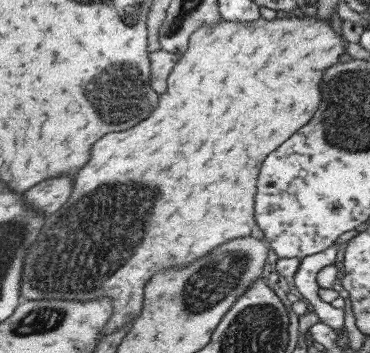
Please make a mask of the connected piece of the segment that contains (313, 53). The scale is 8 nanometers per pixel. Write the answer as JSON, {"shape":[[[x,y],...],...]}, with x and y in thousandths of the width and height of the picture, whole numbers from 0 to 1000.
{"shape":[[[700,48],[695,57],[659,65],[619,62],[600,54],[578,71],[559,71],[535,79],[511,105],[505,142],[486,156],[478,181],[462,195],[451,224],[449,258],[427,269],[427,297],[411,320],[381,346],[373,346],[351,365],[332,374],[300,374],[257,402],[246,425],[241,459],[208,487],[203,527],[192,561],[170,584],[132,609],[116,637],[116,657],[78,703],[78,720],[68,725],[62,754],[62,793],[57,793],[57,833],[78,850],[111,850],[111,844],[159,844],[159,850],[246,850],[246,844],[278,844],[295,839],[311,861],[311,884],[295,907],[295,918],[278,929],[278,952],[311,941],[311,929],[327,929],[332,918],[370,901],[386,867],[386,816],[403,799],[403,788],[462,754],[500,754],[516,748],[535,731],[554,728],[586,703],[597,688],[616,680],[643,677],[678,663],[695,629],[686,615],[686,561],[695,544],[695,493],[705,476],[705,459],[732,436],[749,414],[759,414],[786,380],[797,380],[808,363],[846,334],[865,297],[868,249],[862,232],[878,204],[878,193],[905,187],[916,178],[922,153],[935,147],[935,113],[911,96],[895,76],[895,62],[854,48],[743,48],[738,57],[719,57]]]}

